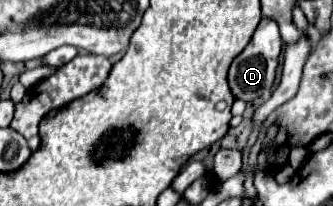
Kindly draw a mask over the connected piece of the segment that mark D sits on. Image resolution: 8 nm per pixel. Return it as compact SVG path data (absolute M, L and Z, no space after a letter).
M263 17L259 27L255 29L251 41L247 43L247 47L233 59L231 67L229 67L229 87L231 93L235 95L235 99L241 99L245 103L255 101L259 97L267 99L273 91L273 81L275 81L275 69L279 65L279 53L281 53L281 35L279 35L279 27L273 19Z

